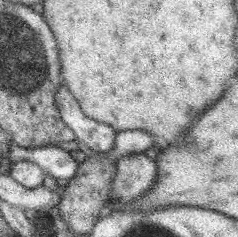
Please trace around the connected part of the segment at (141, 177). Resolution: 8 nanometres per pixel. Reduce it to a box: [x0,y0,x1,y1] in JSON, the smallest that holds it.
[111,152,157,200]

